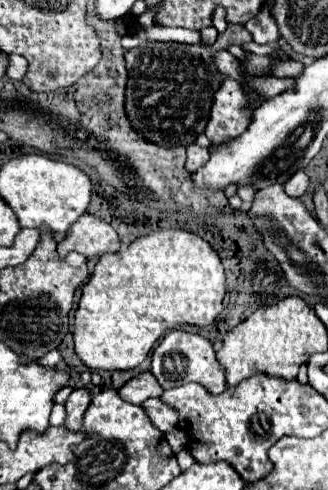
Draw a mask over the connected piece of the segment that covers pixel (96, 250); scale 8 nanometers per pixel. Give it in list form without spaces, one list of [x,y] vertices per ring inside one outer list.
[[[85,214],[73,224],[71,236],[57,246],[59,256],[67,256],[69,252],[79,252],[87,258],[101,256],[107,252],[119,252],[121,240],[117,232],[99,216]]]

